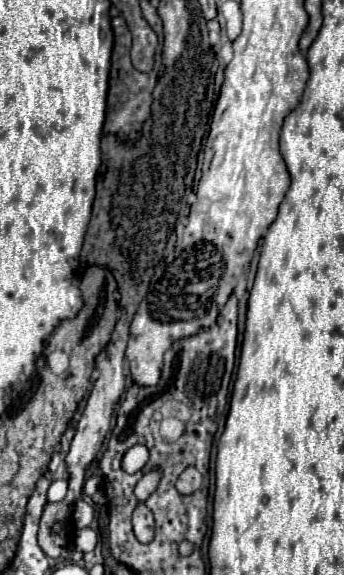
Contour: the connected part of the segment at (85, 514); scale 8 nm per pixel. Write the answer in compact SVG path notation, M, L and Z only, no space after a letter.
M79 500L75 504L72 519L76 529L83 529L89 527L94 518L94 509L92 505L86 503L84 500Z

